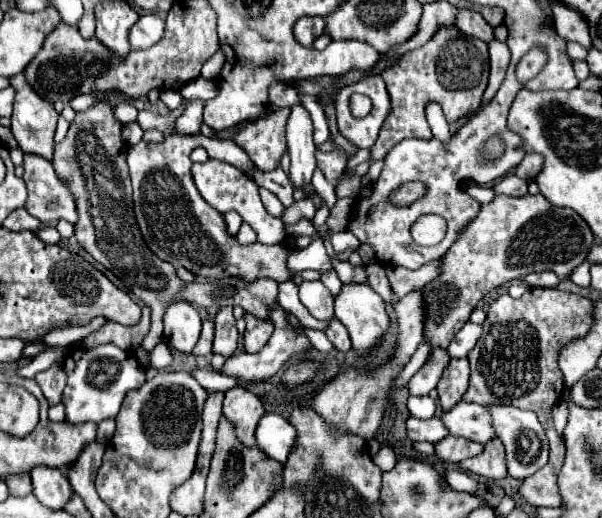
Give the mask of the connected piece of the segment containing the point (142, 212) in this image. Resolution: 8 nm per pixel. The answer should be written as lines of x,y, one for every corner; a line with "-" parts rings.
171,135
159,145
139,141
137,145
129,147
127,163
133,181
135,217
147,247
159,259
169,261
175,267
185,267
203,279
221,279
225,275
247,281
255,277
271,277
275,281
291,279
291,273
285,265
287,255
295,249
291,241
283,241
279,245
239,245
237,239
227,233
221,213
215,213
215,209
203,201
189,171
189,155
199,146
204,146
209,158
233,164
245,173
255,167
247,153
231,139

